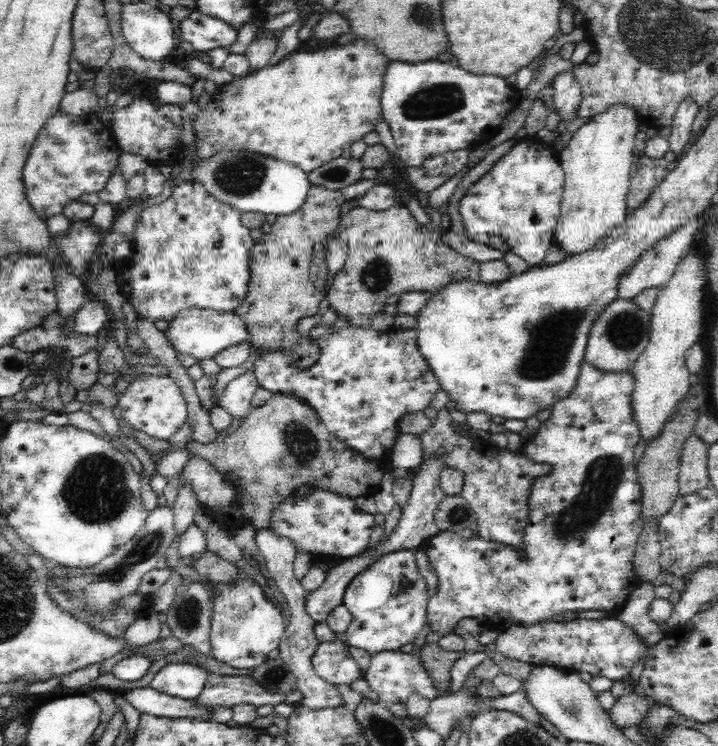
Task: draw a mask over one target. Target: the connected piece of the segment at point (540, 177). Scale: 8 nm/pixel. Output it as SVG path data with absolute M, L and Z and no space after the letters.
M539 134L513 141L507 152L494 162L489 172L482 174L459 201L459 213L470 238L495 242L506 241L508 250L530 265L537 265L548 254L553 243L553 230L561 215L561 200L565 173L559 156L550 144L544 144Z

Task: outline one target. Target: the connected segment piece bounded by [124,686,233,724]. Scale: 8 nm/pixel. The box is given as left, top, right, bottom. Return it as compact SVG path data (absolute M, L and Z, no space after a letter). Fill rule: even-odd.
M150 686L135 688L124 692L124 698L140 714L154 715L155 717L178 718L188 717L197 721L214 720L228 724L233 717L232 709L216 707L213 709L198 709L194 701L164 694Z

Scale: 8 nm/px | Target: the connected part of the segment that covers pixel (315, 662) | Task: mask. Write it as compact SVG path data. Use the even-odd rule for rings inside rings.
M340 641L319 643L311 661L314 672L331 685L350 684L356 678L363 678L349 650Z

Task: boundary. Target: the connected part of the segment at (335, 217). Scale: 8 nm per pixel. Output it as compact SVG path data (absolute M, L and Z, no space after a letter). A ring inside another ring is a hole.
M311 186L304 204L292 214L276 216L270 232L264 233L249 250L249 289L245 300L233 313L246 323L251 346L263 348L266 353L274 350L290 352L300 369L316 364L321 350L318 343L310 341L307 335L297 333L297 324L318 312L318 306L327 299L329 289L327 285L323 291L316 290L308 279L308 269L316 243L324 245L329 281L345 265L349 248L336 231L339 229L341 206L346 200L341 190Z

